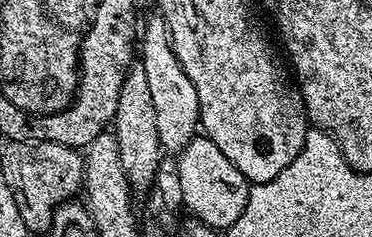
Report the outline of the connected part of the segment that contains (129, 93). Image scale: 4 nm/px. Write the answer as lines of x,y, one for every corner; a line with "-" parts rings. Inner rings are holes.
132,64
121,83
121,91
117,95
117,111
113,122
113,132
117,139
117,151
121,151
121,171
125,171
125,179
136,194
143,193
154,186
158,163
161,158
161,146
157,135
157,111
153,111
153,98
149,92
149,79
145,79
142,64

